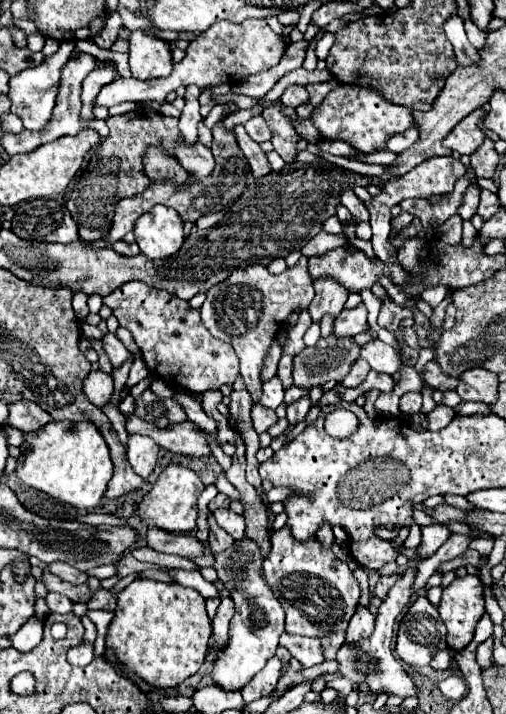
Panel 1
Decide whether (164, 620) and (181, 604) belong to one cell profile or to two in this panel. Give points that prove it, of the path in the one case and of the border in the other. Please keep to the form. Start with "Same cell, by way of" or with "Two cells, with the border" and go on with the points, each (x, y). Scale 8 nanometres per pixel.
Same cell, by way of (172, 610)

